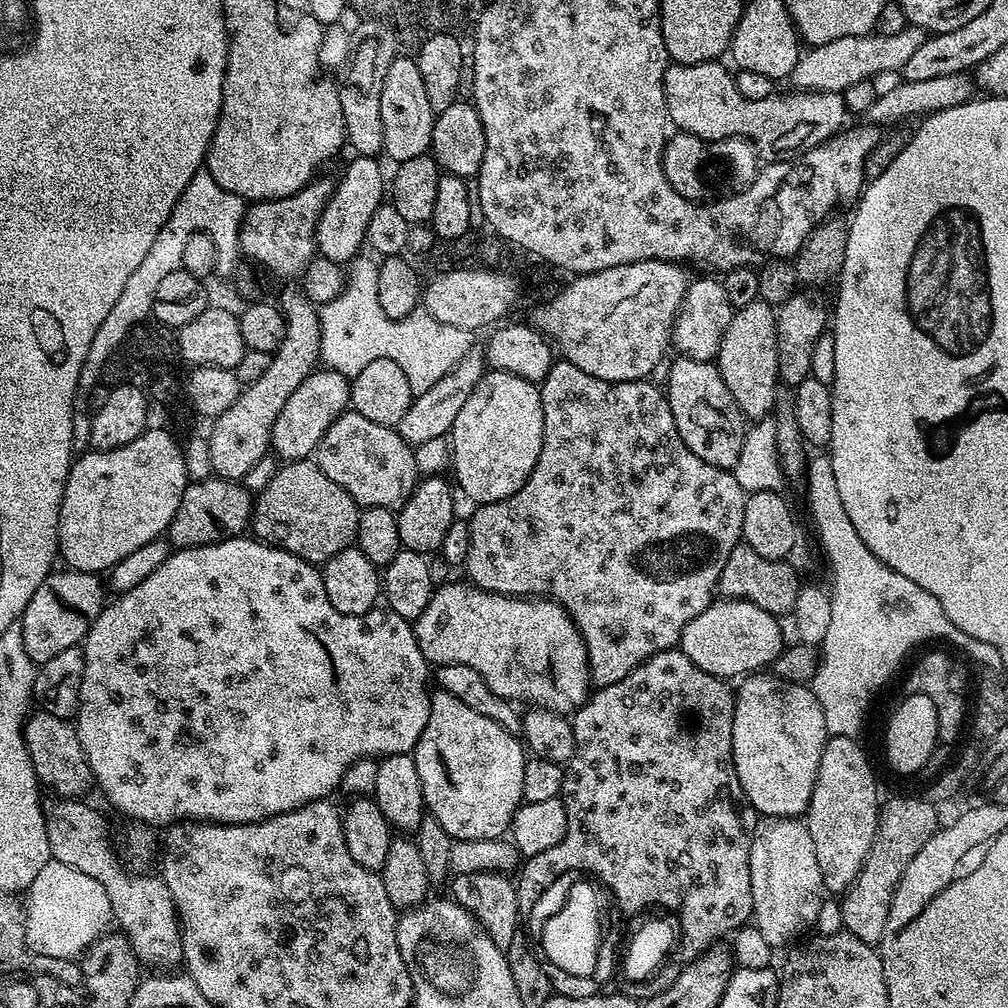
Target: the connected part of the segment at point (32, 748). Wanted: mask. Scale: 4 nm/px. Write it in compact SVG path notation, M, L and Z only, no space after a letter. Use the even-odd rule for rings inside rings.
M33 711L28 719L24 721L24 742L28 745L30 762L36 771L36 778L45 789L53 788L57 797L66 800L80 800L91 788L94 788L94 777L86 754L82 750L82 742L76 733L76 725L72 720L63 720L49 712Z

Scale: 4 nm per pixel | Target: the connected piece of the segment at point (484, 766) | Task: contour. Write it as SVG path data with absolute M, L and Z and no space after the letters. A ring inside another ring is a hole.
M436 690L431 693L430 716L426 718L426 730L418 738L410 755L418 766L418 778L422 778L422 794L427 815L442 825L453 841L474 839L501 839L511 829L514 814L524 800L522 794L522 770L526 748L517 737L510 735L498 722L470 710L466 702L458 702L454 694Z

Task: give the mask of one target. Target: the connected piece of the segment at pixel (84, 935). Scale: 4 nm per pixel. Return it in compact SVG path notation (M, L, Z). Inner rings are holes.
M50 860L24 894L26 940L32 952L52 958L75 959L107 931L112 904L97 879L71 864Z

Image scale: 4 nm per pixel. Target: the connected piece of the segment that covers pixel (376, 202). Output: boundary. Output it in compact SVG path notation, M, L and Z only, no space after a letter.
M357 155L356 160L348 164L348 169L344 172L344 177L333 187L332 197L324 204L324 209L320 211L320 217L316 223L316 251L319 255L330 258L337 262L348 262L353 259L365 247L366 226L370 224L370 217L374 210L386 200L386 172L380 169L380 160L374 156Z

